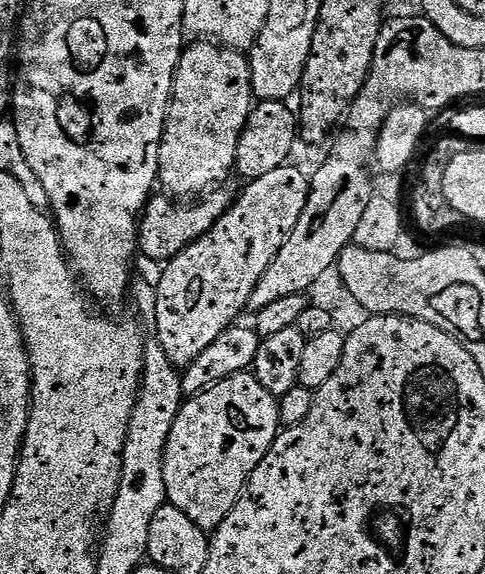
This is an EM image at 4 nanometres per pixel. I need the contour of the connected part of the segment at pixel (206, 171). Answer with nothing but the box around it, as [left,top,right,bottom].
[158,41,253,201]

